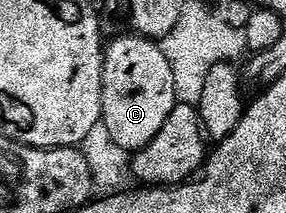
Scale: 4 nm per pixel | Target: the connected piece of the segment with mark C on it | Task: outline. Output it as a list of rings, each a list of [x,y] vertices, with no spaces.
[[[119,34],[115,41],[108,43],[103,57],[103,118],[102,124],[109,126],[109,134],[117,146],[121,146],[129,154],[134,154],[153,138],[165,126],[165,118],[175,108],[177,101],[174,94],[173,72],[166,60],[162,47],[154,40],[134,34]]]

